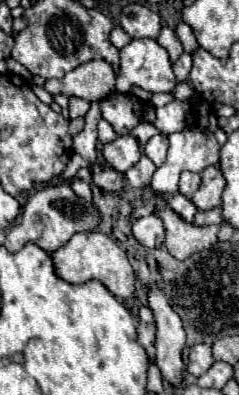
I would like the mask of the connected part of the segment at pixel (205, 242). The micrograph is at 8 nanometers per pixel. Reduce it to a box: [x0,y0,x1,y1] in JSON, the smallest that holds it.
[152,208,220,260]

